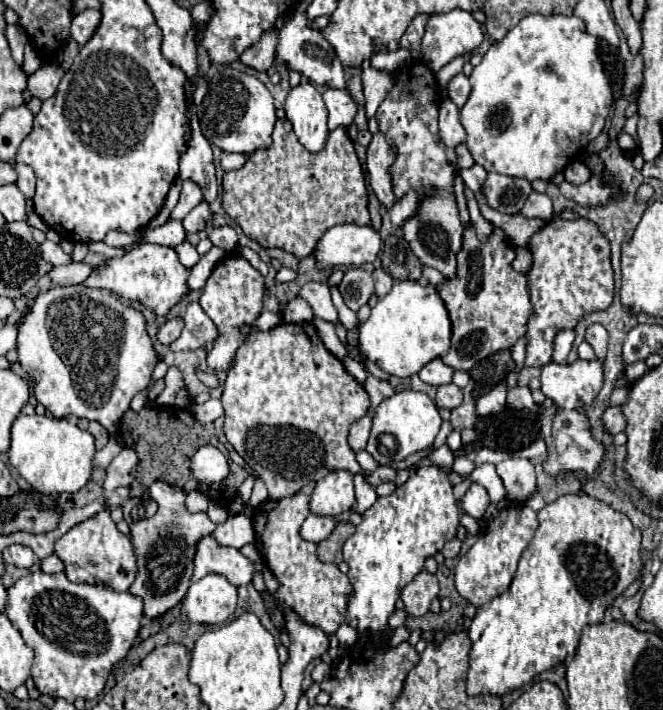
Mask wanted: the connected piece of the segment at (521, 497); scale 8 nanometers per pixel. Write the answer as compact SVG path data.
M507 459L497 465L497 475L501 477L507 499L521 503L529 499L535 493L537 487L537 477L535 477L535 467L527 459Z

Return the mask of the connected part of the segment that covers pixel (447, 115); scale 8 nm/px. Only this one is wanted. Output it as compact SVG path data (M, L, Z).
M445 97L439 105L439 135L447 147L457 147L467 137L459 121L459 109L455 107L455 103L451 103L449 97Z

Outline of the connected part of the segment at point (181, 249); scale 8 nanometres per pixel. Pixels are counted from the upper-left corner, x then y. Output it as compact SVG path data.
M181 243L181 245L173 247L173 249L179 255L179 263L183 263L185 267L193 267L199 261L199 253L195 251L195 247L191 243Z

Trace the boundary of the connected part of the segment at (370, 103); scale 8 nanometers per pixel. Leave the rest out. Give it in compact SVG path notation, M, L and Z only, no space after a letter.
M365 67L361 73L363 79L363 95L365 95L365 113L367 119L371 119L379 107L379 103L385 99L387 91L393 85L393 77L389 73L381 73L377 69Z

